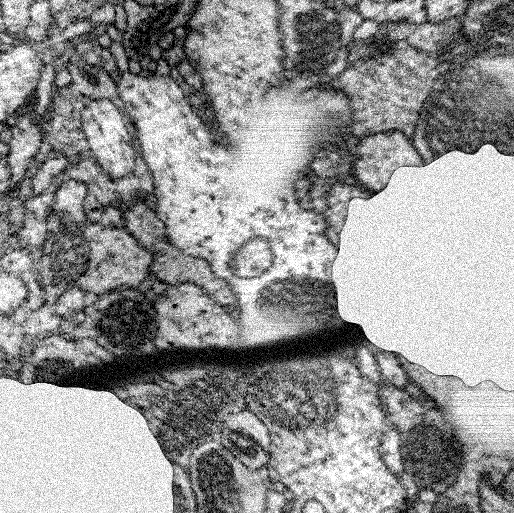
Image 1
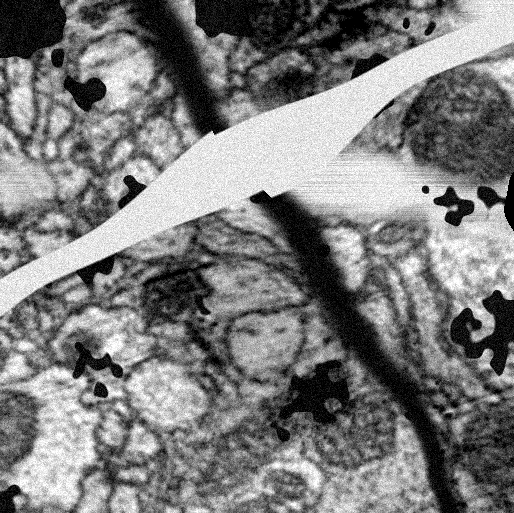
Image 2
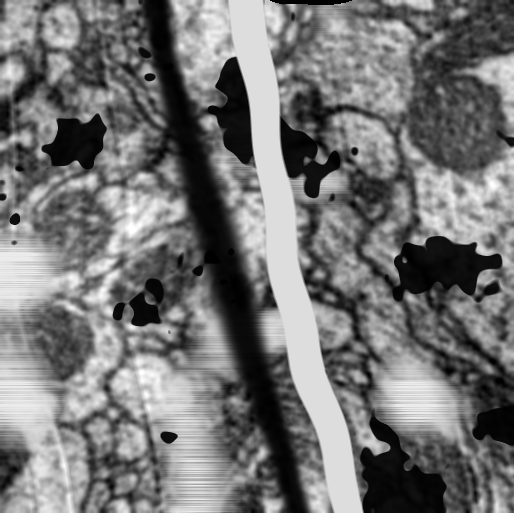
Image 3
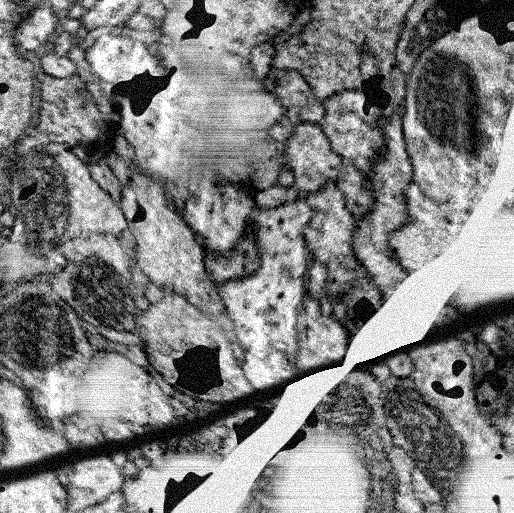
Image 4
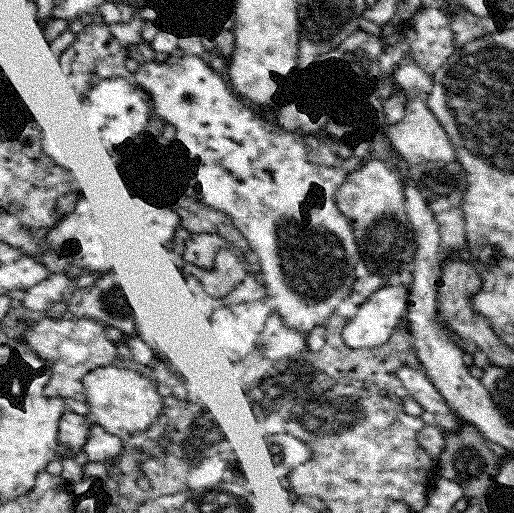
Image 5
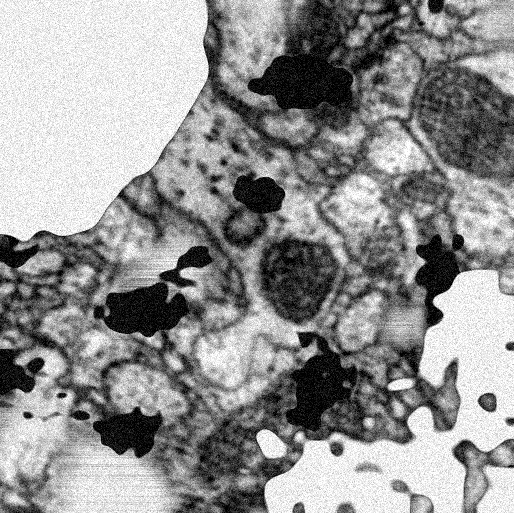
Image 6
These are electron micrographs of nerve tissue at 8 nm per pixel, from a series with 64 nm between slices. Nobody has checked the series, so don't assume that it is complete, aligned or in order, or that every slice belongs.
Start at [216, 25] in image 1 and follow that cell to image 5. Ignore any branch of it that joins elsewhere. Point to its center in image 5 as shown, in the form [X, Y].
[265, 65]

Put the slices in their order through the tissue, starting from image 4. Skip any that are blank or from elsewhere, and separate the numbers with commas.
4, 3, 1, 2, 6, 5

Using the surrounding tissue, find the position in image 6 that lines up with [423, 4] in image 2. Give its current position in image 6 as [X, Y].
[431, 27]

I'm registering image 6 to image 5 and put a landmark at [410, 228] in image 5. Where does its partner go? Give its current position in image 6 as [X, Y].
[401, 232]

